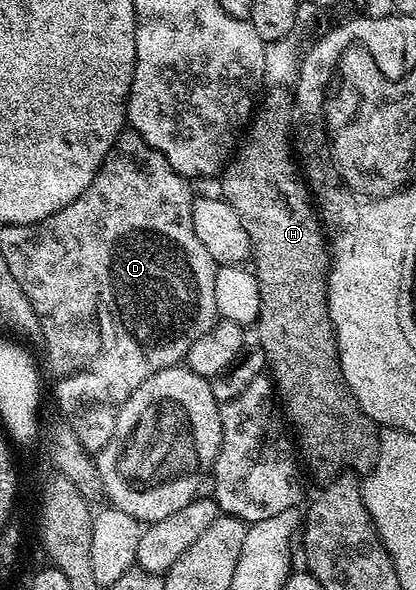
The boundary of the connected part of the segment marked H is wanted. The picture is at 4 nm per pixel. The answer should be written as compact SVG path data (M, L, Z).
M272 87L261 95L256 113L251 117L240 145L221 171L222 197L232 204L232 208L236 208L236 216L240 216L244 232L248 232L252 269L260 284L256 342L264 348L269 377L280 399L281 409L286 409L284 414L296 435L305 469L310 469L321 480L333 480L343 472L357 472L365 476L378 459L380 427L370 419L368 412L364 412L364 408L360 408L340 368L338 341L326 299L326 280L330 269L328 238L316 213L310 188L296 161L291 138L293 117L294 96L291 87Z

